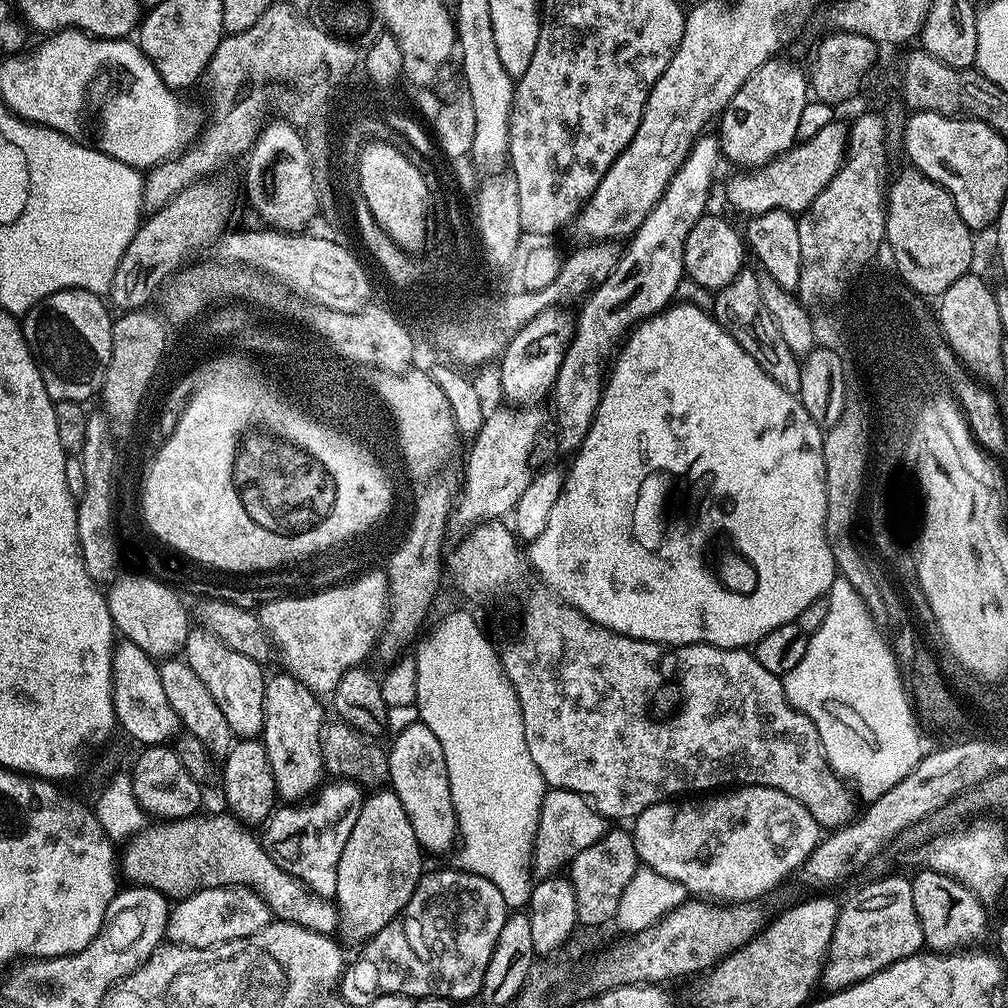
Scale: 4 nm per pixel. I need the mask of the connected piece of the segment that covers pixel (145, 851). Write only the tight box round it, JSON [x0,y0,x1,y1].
[122,814,336,934]

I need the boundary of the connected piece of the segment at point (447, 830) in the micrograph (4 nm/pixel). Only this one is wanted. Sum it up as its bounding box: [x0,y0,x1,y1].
[388,722,458,853]

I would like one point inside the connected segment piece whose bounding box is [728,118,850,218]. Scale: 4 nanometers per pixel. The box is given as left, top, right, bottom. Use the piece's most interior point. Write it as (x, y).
(790, 182)

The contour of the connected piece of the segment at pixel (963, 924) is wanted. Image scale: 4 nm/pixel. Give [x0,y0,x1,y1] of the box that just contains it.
[911,867,990,954]

